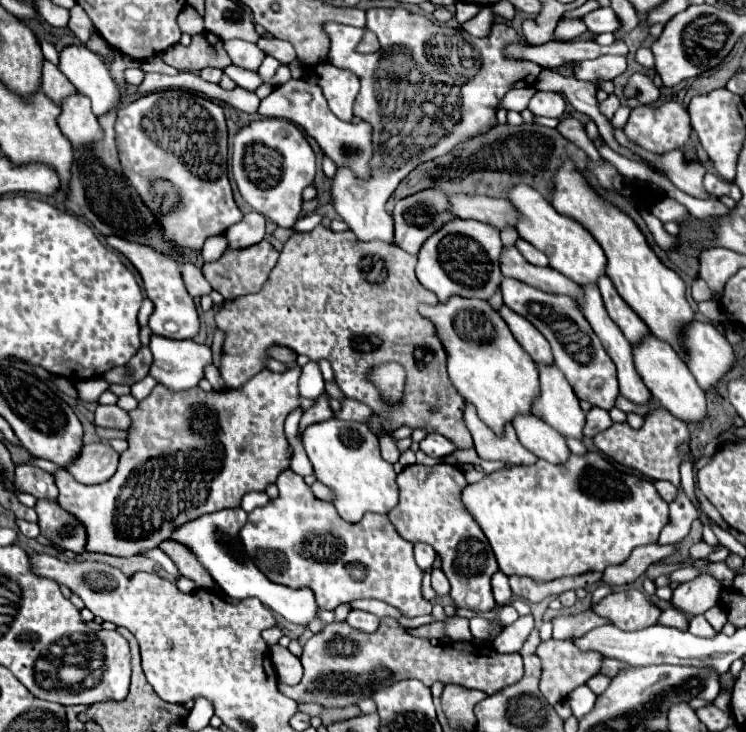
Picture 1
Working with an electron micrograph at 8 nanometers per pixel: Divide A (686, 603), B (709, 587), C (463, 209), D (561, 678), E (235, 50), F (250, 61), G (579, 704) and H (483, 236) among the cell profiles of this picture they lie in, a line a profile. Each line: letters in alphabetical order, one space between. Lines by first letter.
A B
C
D
E F
G
H

